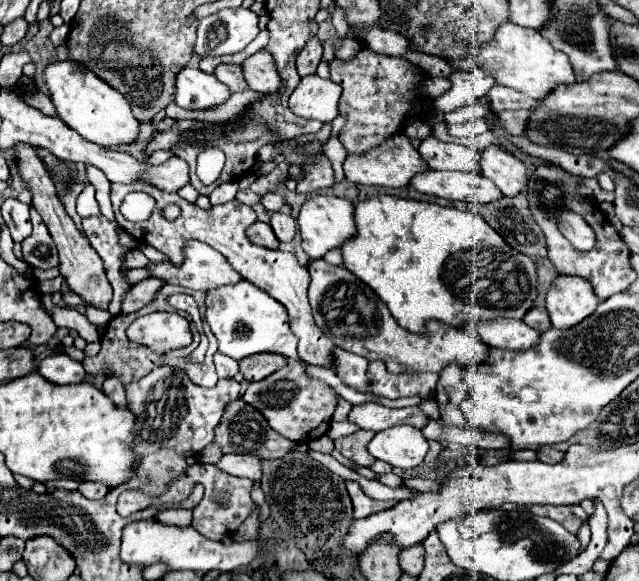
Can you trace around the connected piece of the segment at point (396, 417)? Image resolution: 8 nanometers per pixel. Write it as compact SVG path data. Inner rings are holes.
M364 403L354 405L348 419L356 423L360 429L370 431L384 431L396 425L412 425L416 429L424 429L428 425L428 417L422 413L420 407L404 407L404 409L388 409L378 403Z

